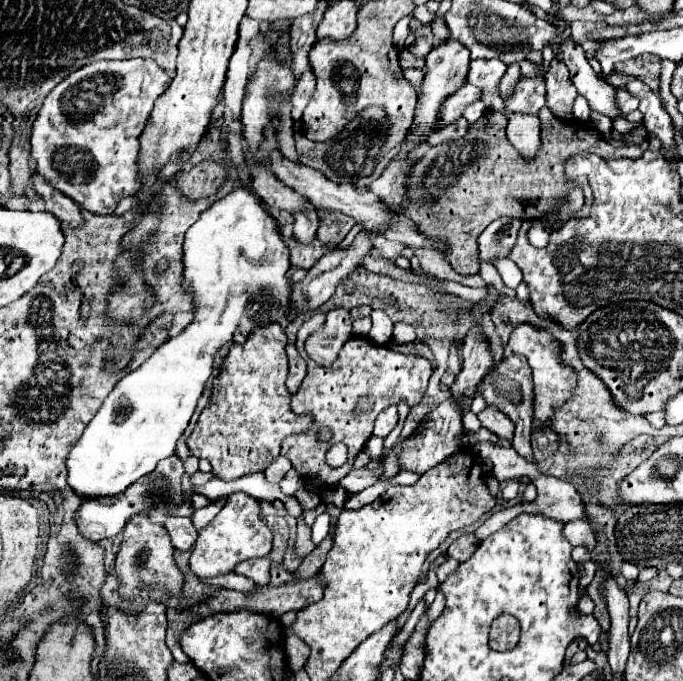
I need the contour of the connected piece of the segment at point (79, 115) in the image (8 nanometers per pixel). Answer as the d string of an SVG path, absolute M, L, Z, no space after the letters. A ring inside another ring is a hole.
M147 58L131 60L99 60L71 72L45 98L33 124L33 160L35 170L53 188L75 200L83 210L95 214L111 214L119 200L139 190L137 184L137 152L139 136L153 110L153 102L171 84L171 76Z

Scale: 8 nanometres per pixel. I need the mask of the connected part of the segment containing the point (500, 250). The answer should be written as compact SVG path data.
M501 216L493 220L479 236L479 260L491 262L493 258L507 256L517 240L519 226L521 226L519 218Z

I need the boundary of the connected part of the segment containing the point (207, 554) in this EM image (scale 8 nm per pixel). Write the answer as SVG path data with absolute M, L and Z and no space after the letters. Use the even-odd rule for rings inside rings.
M235 492L227 498L221 512L199 530L195 550L191 554L191 570L199 578L215 578L233 572L239 562L267 556L271 550L271 530L259 518L259 502L243 492Z

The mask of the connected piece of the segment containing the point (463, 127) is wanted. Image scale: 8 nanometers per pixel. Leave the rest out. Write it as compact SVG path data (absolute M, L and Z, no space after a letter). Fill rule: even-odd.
M459 118L457 122L449 124L449 126L443 126L443 128L437 128L431 136L429 136L429 144L435 146L435 144L443 144L443 142L455 142L459 138L463 138L463 134L467 134L467 126L469 122L465 118Z

